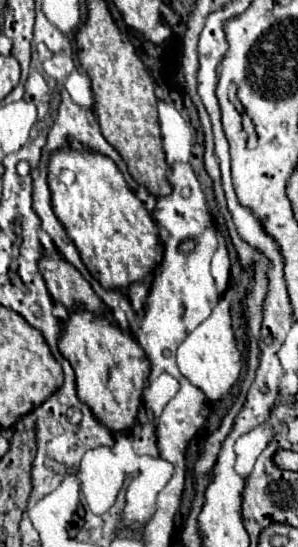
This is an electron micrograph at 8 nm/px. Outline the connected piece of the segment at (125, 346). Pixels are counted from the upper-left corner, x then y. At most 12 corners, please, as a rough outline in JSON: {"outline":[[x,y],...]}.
{"outline":[[79,310],[59,350],[79,400],[133,430],[151,364],[137,340]]}

